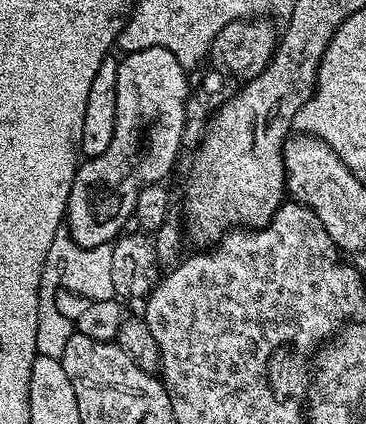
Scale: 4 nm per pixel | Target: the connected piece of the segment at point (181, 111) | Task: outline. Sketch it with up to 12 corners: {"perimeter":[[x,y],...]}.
{"perimeter":[[154,45],[117,69],[113,140],[75,171],[65,227],[110,244],[183,149],[188,72]]}

